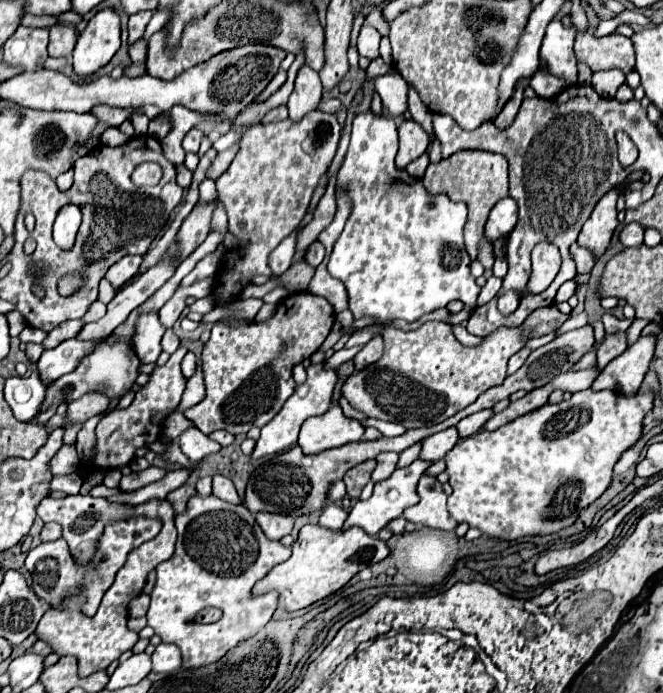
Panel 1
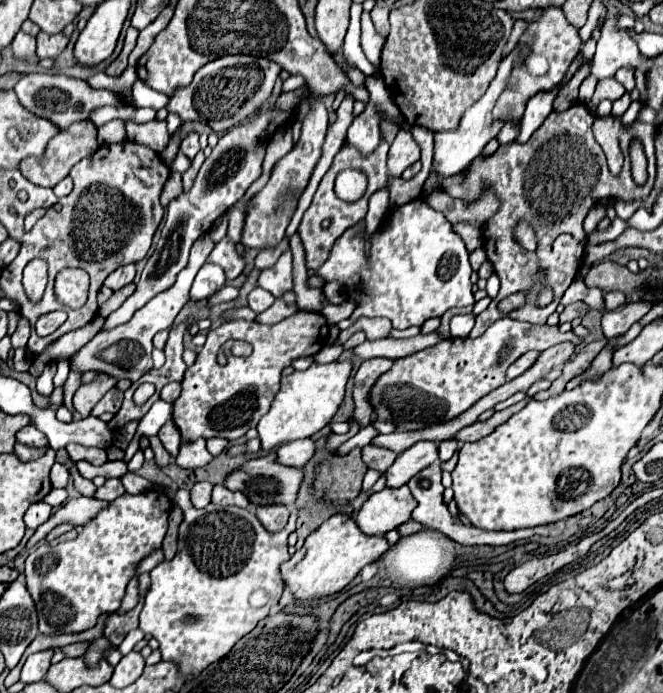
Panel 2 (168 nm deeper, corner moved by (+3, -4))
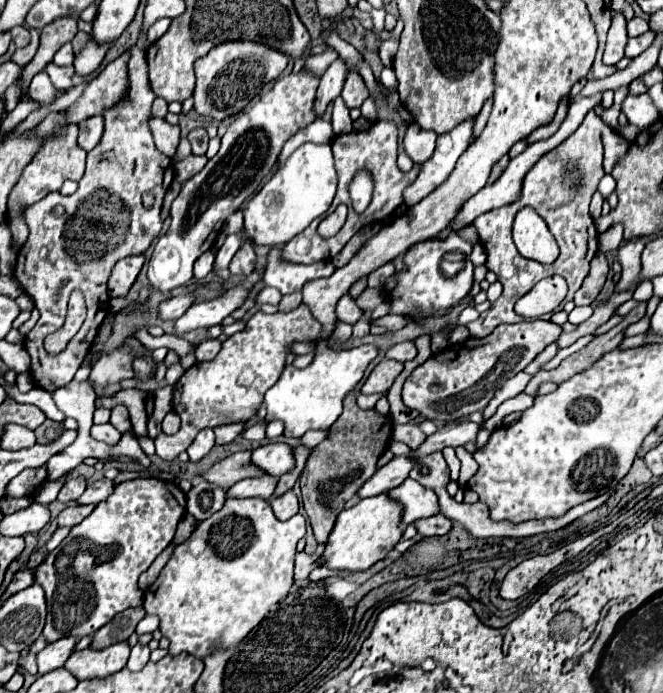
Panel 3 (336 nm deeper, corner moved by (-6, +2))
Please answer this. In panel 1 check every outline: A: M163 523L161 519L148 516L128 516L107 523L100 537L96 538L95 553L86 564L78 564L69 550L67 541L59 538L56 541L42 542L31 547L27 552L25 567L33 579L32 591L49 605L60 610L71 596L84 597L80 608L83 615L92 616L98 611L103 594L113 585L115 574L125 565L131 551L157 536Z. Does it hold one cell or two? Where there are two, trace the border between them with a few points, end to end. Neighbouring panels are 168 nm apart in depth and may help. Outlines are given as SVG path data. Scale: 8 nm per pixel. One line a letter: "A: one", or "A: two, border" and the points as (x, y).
A: one

